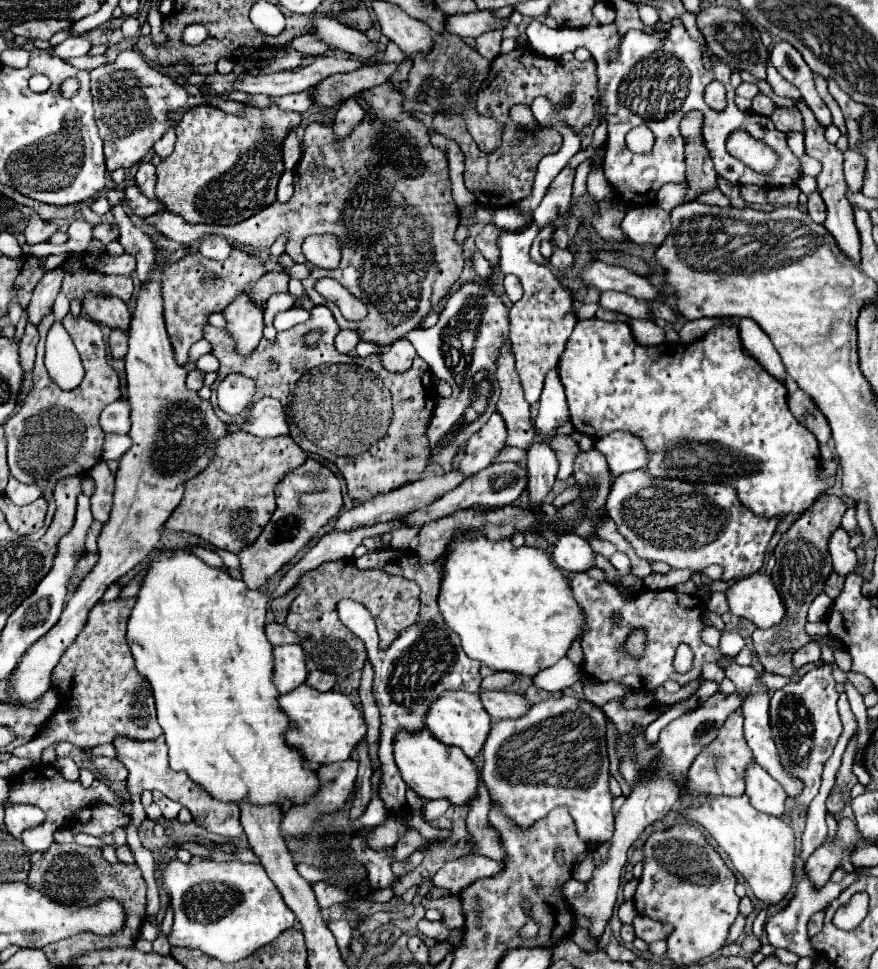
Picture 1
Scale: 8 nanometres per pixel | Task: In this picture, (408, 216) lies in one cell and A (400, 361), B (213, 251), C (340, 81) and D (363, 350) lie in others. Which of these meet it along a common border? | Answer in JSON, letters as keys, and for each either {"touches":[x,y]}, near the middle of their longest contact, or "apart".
{"A":{"touches":[397,340]},"B":{"touches":[223,238]},"C":{"touches":[371,88]},"D":{"touches":[370,341]}}

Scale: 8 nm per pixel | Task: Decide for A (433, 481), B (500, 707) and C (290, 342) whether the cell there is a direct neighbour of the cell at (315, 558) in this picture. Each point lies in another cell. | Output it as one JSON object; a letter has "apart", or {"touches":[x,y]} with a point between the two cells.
{"A":{"touches":[362,526]},"B":"apart","C":"apart"}

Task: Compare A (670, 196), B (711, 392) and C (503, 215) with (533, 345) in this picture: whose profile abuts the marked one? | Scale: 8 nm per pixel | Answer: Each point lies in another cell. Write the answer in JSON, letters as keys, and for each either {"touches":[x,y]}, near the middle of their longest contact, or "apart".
{"A":"apart","B":{"touches":[566,344]},"C":{"touches":[516,229]}}

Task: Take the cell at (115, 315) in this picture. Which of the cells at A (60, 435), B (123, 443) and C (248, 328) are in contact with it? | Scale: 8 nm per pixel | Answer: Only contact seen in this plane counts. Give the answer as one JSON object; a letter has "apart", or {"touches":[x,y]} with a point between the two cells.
{"A":{"touches":[89,319]},"B":"apart","C":"apart"}

